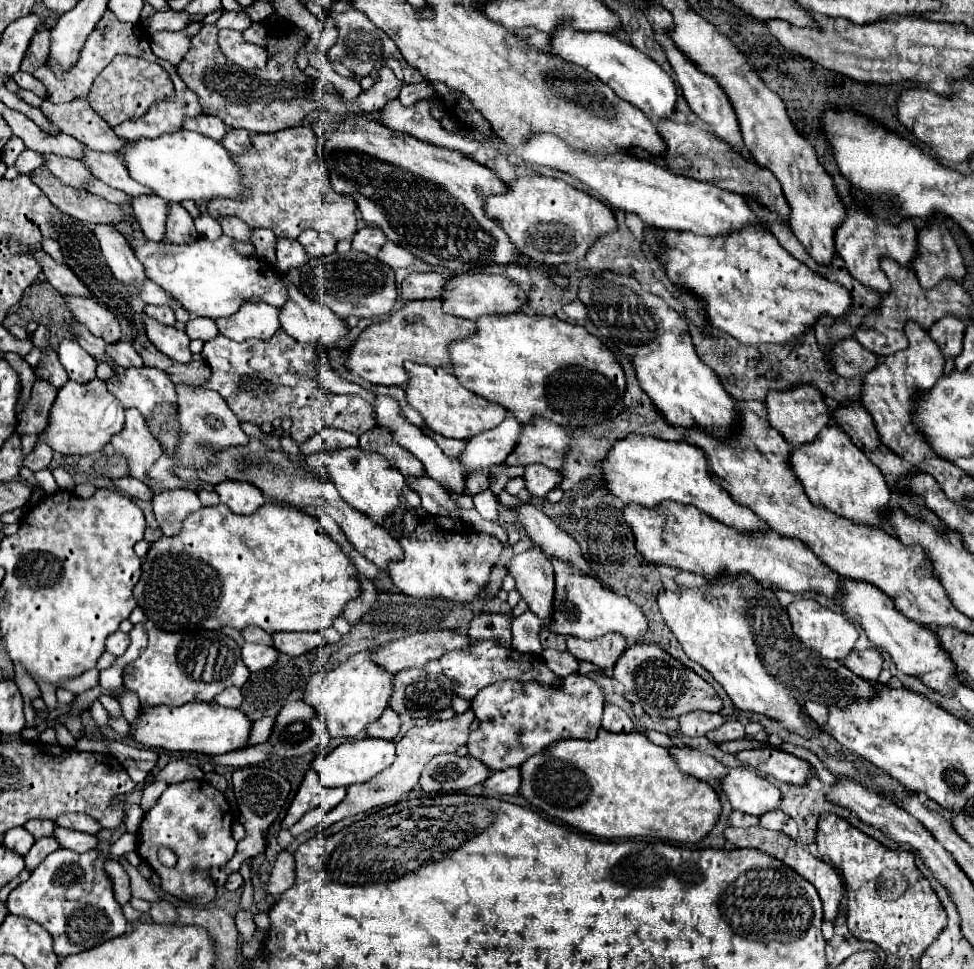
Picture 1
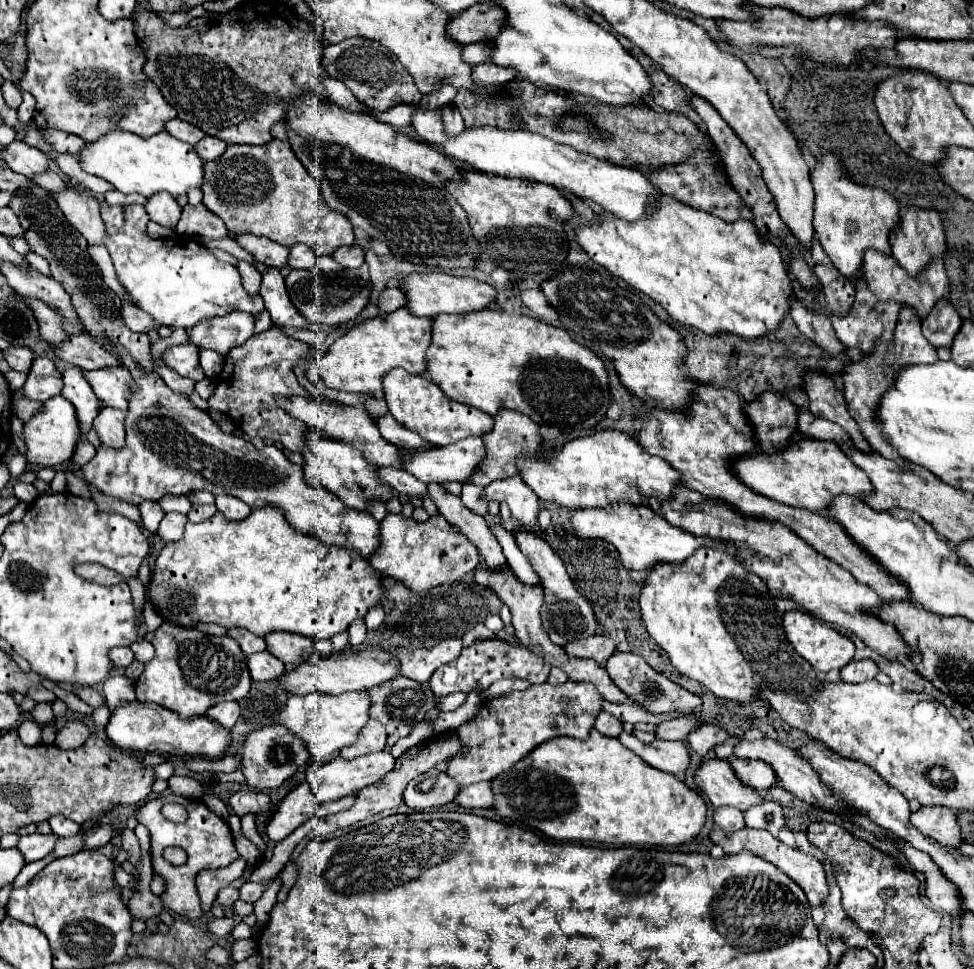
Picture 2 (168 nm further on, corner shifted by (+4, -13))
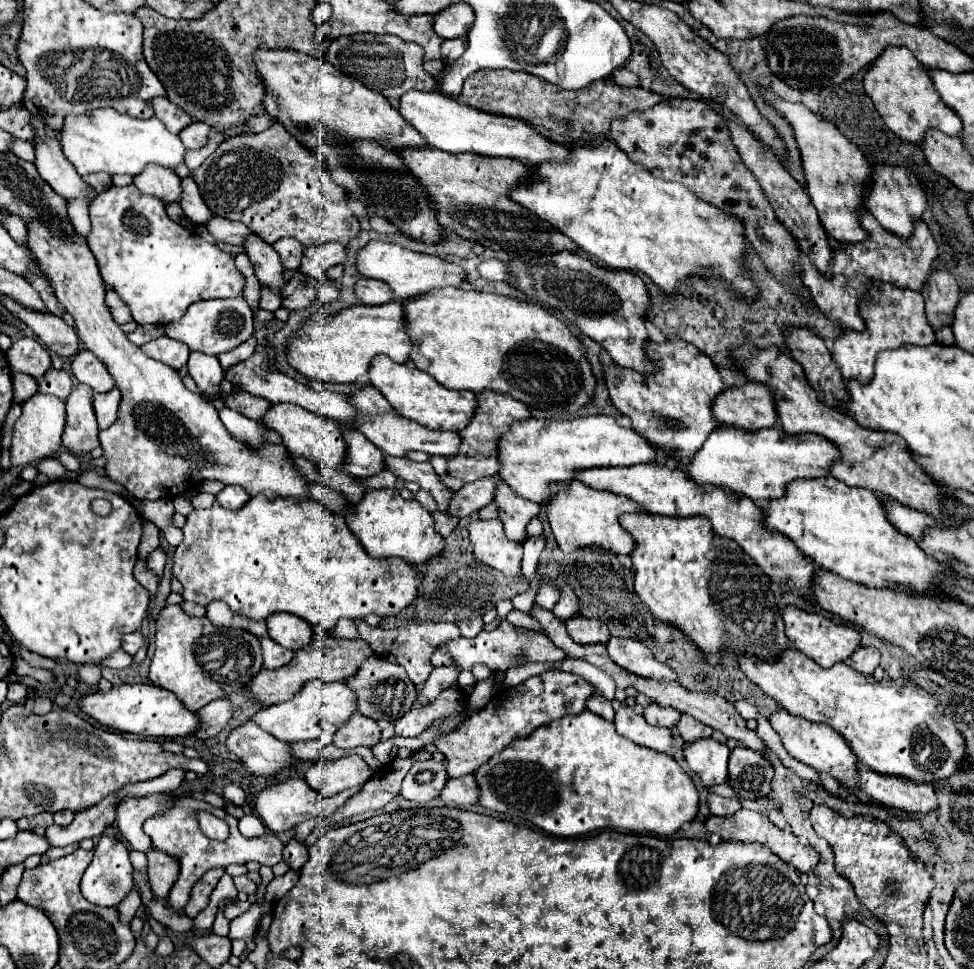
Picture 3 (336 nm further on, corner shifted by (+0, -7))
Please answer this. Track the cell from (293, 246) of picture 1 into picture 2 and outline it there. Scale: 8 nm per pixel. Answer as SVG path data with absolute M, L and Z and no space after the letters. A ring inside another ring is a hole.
M228 234L230 238L236 238L238 244L248 250L258 262L266 264L266 266L274 266L278 270L288 270L286 266L286 258L290 256L288 246L282 246L278 242L270 242L270 238L260 238L254 234L242 234L242 236L234 236Z

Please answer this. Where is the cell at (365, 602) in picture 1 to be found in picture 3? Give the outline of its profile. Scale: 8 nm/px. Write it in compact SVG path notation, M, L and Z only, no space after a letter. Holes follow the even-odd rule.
M356 622L360 638L366 640L374 652L392 662L392 664L400 664L406 672L408 678L414 682L416 688L422 688L422 684L428 680L430 672L432 672L432 664L430 664L430 656L438 646L448 644L450 640L460 638L460 630L456 624L452 622L418 622L418 624L408 624L404 627L386 629L380 626L368 626L366 622Z

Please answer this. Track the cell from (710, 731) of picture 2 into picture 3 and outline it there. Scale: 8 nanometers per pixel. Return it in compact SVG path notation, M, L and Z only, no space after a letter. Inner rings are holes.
M686 714L680 716L676 728L678 728L680 736L682 736L686 742L696 740L696 738L702 738L702 736L712 736L712 728L710 728L710 726L702 724L702 722L694 720L692 716L686 716Z

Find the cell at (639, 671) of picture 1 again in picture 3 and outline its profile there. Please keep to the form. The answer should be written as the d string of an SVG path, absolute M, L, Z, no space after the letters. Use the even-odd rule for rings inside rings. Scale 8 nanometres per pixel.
M610 638L606 642L610 658L624 670L644 678L656 678L662 682L676 680L676 674L662 662L658 662L648 646L634 638Z

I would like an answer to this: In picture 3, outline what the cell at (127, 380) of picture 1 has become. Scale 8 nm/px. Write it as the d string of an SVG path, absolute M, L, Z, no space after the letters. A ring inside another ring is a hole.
M80 350L74 356L72 374L78 382L90 386L96 392L108 392L114 388L114 380L110 376L110 372L90 350Z

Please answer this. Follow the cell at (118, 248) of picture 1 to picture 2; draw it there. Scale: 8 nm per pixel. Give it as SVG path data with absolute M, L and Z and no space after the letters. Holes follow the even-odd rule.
M68 184L66 192L56 194L56 202L88 244L104 244L106 228L100 218L100 204L92 194Z

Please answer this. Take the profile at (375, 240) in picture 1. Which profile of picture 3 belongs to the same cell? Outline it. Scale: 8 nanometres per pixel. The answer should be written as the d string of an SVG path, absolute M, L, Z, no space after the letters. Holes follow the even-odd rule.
M326 242L304 250L300 272L306 278L322 278L330 266L342 264L346 258L346 246L342 242Z

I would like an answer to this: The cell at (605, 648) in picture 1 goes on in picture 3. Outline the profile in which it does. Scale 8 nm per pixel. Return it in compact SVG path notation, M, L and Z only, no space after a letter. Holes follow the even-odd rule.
M574 616L566 620L566 628L568 628L568 634L578 644L606 644L610 638L608 626L602 620L594 620L594 618Z

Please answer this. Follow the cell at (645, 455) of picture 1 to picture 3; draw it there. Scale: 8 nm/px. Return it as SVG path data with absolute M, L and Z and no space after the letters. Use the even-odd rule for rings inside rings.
M530 416L520 422L514 420L510 430L500 436L498 474L516 494L540 504L552 496L548 490L550 482L572 480L576 470L654 460L654 448L634 430L618 426L612 416L584 416L574 420L542 420Z

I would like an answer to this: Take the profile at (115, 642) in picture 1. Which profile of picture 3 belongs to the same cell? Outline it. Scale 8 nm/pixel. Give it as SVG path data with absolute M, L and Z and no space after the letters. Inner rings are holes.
M130 632L126 636L122 636L122 650L128 652L130 656L134 656L142 646L146 644L142 632Z

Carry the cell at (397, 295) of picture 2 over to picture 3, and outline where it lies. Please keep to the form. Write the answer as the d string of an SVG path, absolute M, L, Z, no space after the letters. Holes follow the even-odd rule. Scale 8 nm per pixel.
M360 278L356 282L356 298L368 306L378 306L378 304L386 304L394 300L394 292L390 292L390 286L382 280L368 280L368 278Z

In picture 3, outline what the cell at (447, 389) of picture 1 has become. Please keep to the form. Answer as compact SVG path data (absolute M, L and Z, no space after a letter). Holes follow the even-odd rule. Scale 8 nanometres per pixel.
M376 356L370 362L370 384L380 390L380 394L390 402L390 406L400 414L406 416L426 428L438 430L464 430L472 420L476 410L476 396L474 392L454 392L438 384L432 376L418 370L412 364L398 364L388 356Z

